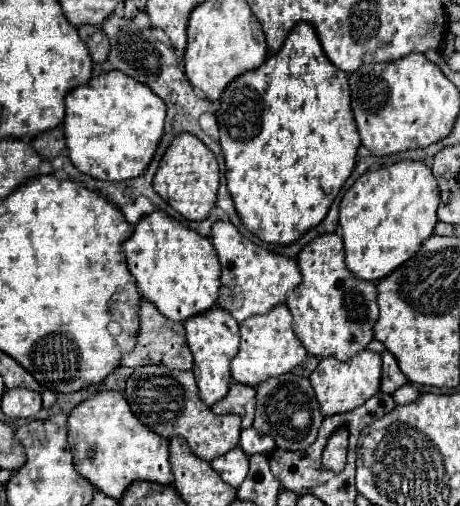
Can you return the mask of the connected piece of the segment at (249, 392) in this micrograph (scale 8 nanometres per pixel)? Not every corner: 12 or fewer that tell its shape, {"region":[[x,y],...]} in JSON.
{"region":[[234,383],[226,399],[218,401],[216,415],[244,417],[246,427],[254,421],[254,387]]}

